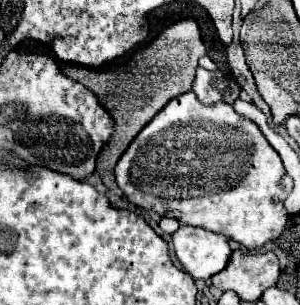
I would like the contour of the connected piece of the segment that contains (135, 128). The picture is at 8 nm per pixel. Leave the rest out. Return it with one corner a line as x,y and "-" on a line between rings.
180,20
160,32
148,46
140,48
130,60
124,64
116,64
110,68
94,70
88,66
78,64
64,64
62,72
84,84
86,88
94,90
94,94
100,98
102,106
112,114
116,122
116,130
110,138
110,142
104,146
104,150
98,156
96,172
100,174
106,188
116,188
114,180
114,166
118,158
124,154
124,150
130,146
130,142
136,138
136,134
176,96
188,92
194,82
194,72
198,68
198,60
206,54
206,46
200,36
200,28
194,20

